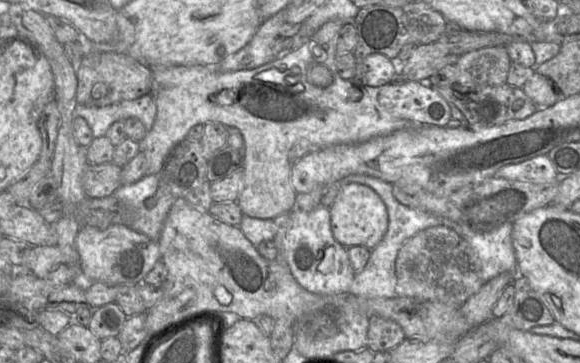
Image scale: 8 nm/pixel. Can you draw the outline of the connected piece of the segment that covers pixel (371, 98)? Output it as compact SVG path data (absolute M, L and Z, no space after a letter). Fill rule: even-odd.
M339 20L326 22L299 49L252 70L219 72L203 65L150 67L153 74L151 94L155 98L157 113L152 128L138 141L147 159L147 174L159 174L162 171L174 147L186 139L193 126L219 122L226 127L235 127L244 140L242 191L236 202L246 216L274 219L295 208L297 192L291 183L292 164L288 159L288 152L297 141L306 139L315 147L324 148L337 144L360 143L413 126L405 119L394 117L380 106L377 100L378 87L337 76L335 58L339 50L336 43L341 26L345 23ZM318 65L326 66L335 76L326 87L318 87L309 79L310 70Z

